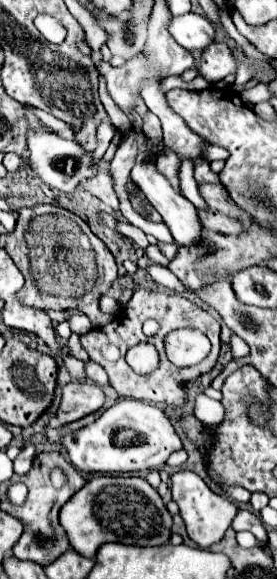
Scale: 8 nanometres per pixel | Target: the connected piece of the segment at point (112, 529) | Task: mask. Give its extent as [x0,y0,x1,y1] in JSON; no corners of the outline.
[59,477,171,557]

